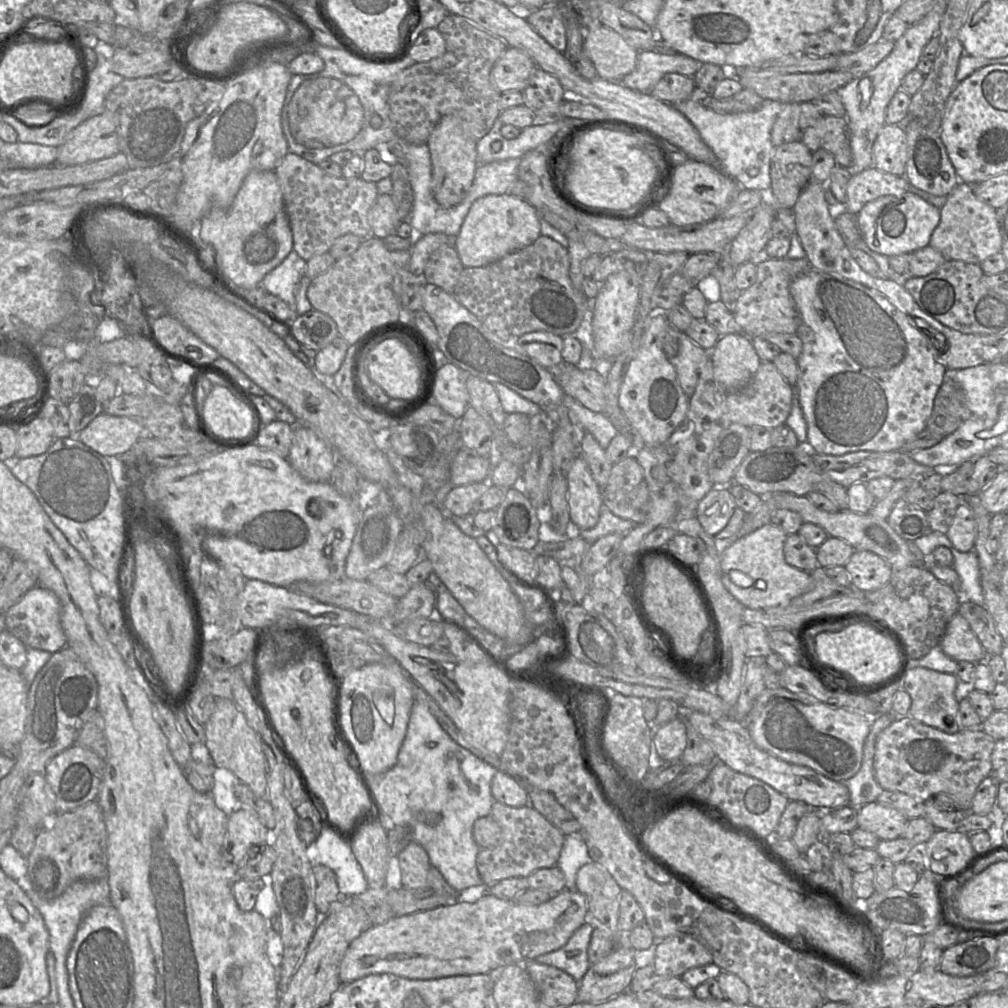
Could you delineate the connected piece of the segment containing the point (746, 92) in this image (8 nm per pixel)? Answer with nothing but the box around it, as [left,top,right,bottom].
[699,88,764,113]

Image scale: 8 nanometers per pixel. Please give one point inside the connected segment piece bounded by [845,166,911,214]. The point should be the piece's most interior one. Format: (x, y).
(869, 184)

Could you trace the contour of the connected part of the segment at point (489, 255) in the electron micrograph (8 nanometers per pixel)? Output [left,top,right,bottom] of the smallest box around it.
[453,194,541,268]

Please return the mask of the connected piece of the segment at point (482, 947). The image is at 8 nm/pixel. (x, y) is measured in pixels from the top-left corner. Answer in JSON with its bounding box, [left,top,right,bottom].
[339,889,588,984]

